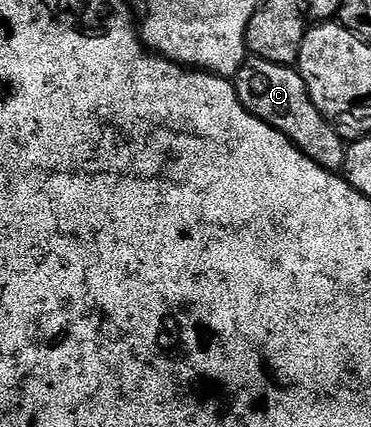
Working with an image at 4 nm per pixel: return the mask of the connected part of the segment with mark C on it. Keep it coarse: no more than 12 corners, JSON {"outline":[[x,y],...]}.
{"outline":[[250,57],[232,82],[248,113],[335,173],[347,140],[293,66]]}

